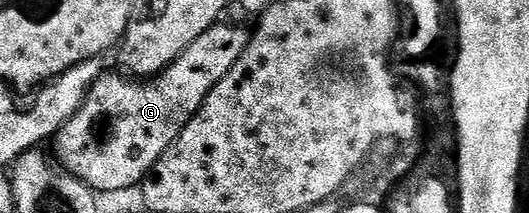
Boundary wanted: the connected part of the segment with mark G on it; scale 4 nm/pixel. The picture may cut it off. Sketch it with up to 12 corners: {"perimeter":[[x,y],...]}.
{"perimeter":[[218,22],[152,78],[102,71],[57,131],[97,194],[136,189],[250,33]]}

